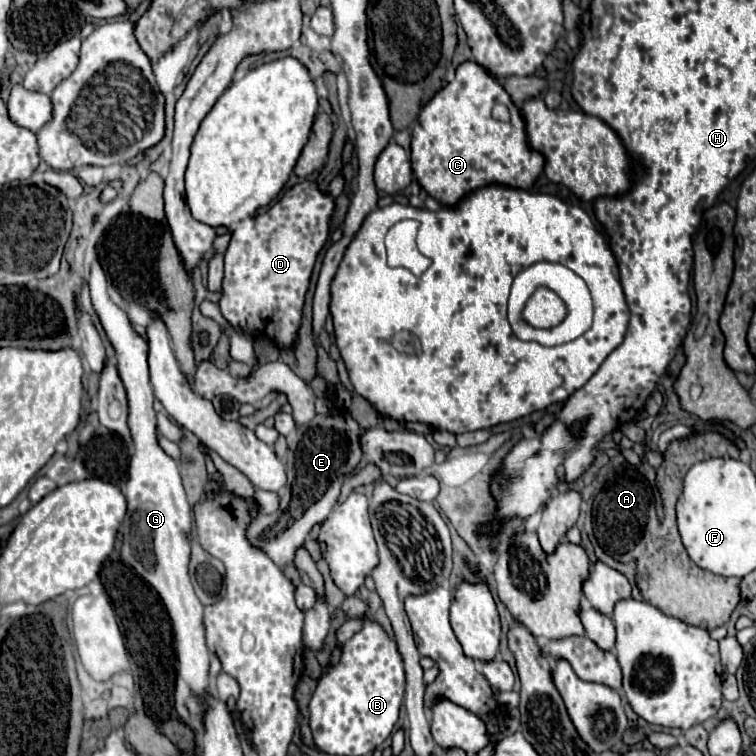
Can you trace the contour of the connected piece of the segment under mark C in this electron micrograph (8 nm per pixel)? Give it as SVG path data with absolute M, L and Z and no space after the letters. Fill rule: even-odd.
M473 61L457 67L455 79L423 107L417 127L413 129L413 175L419 185L445 207L457 205L467 193L487 185L529 189L543 171L543 155L527 147L525 123L519 109L513 105L499 81L479 69ZM495 103L503 103L509 109L509 123L491 117L491 107ZM417 159L421 159L421 163L417 163Z

